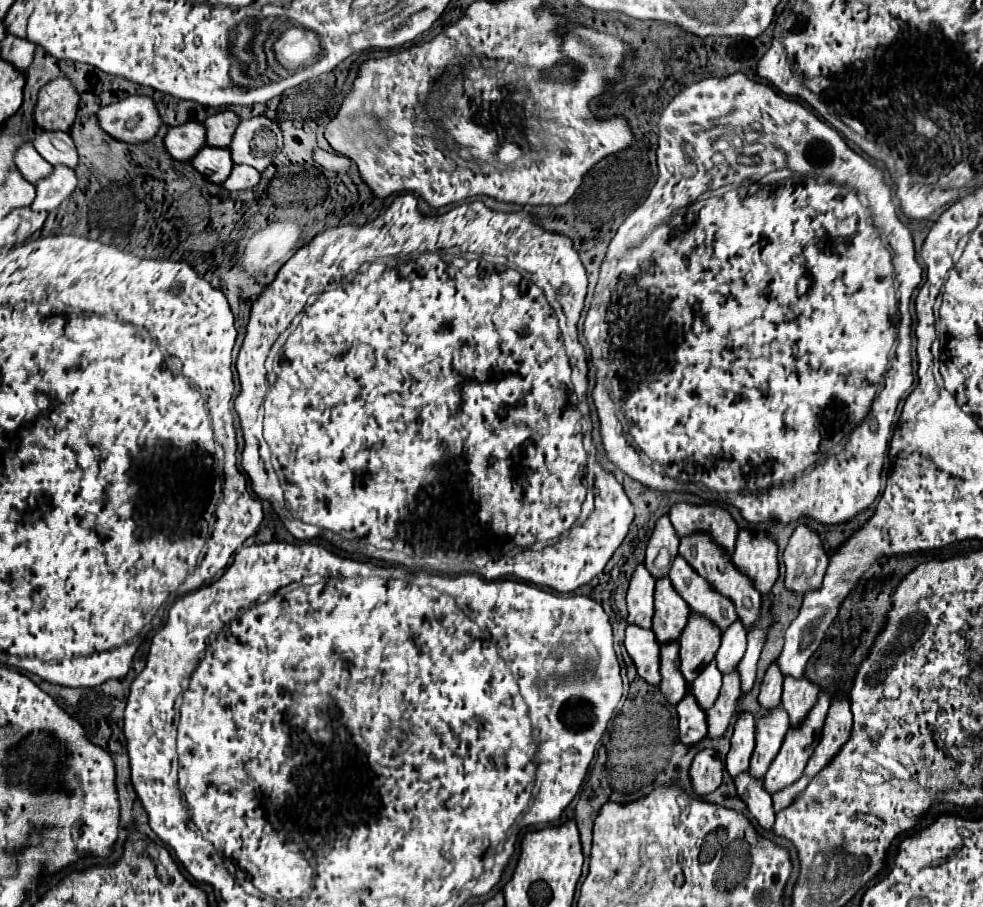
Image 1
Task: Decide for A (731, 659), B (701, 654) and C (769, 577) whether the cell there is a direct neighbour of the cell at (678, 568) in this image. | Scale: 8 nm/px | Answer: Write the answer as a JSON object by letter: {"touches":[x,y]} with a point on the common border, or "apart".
{"A":{"touches":[729,625]},"B":{"touches":[707,620]},"C":"apart"}

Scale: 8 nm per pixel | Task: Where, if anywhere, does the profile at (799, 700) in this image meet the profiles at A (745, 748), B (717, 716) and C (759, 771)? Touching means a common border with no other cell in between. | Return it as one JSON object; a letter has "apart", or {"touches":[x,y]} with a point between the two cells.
{"A":"apart","B":"apart","C":{"touches":[786,715]}}

